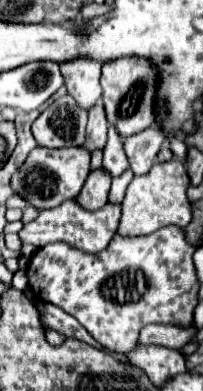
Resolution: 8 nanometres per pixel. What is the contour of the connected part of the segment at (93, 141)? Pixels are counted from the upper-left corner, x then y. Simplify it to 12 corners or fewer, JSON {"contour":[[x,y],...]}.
{"contour":[[104,106],[88,112],[88,140],[84,148],[104,148],[108,132]]}

